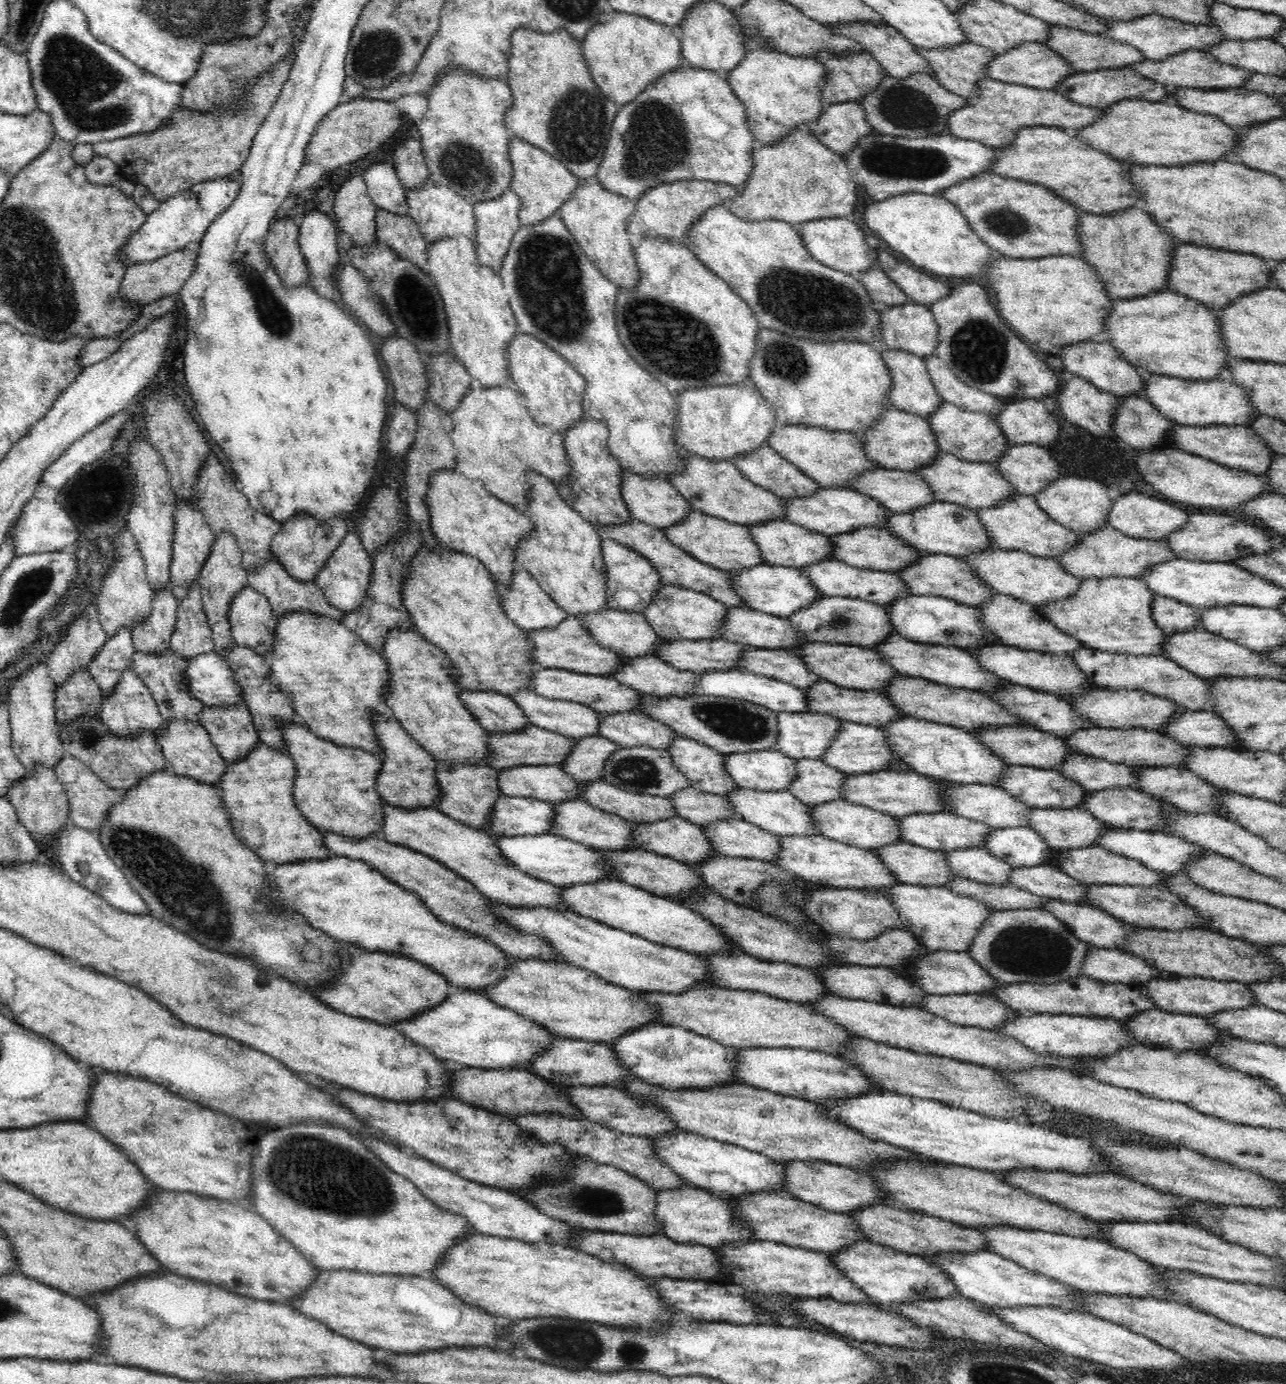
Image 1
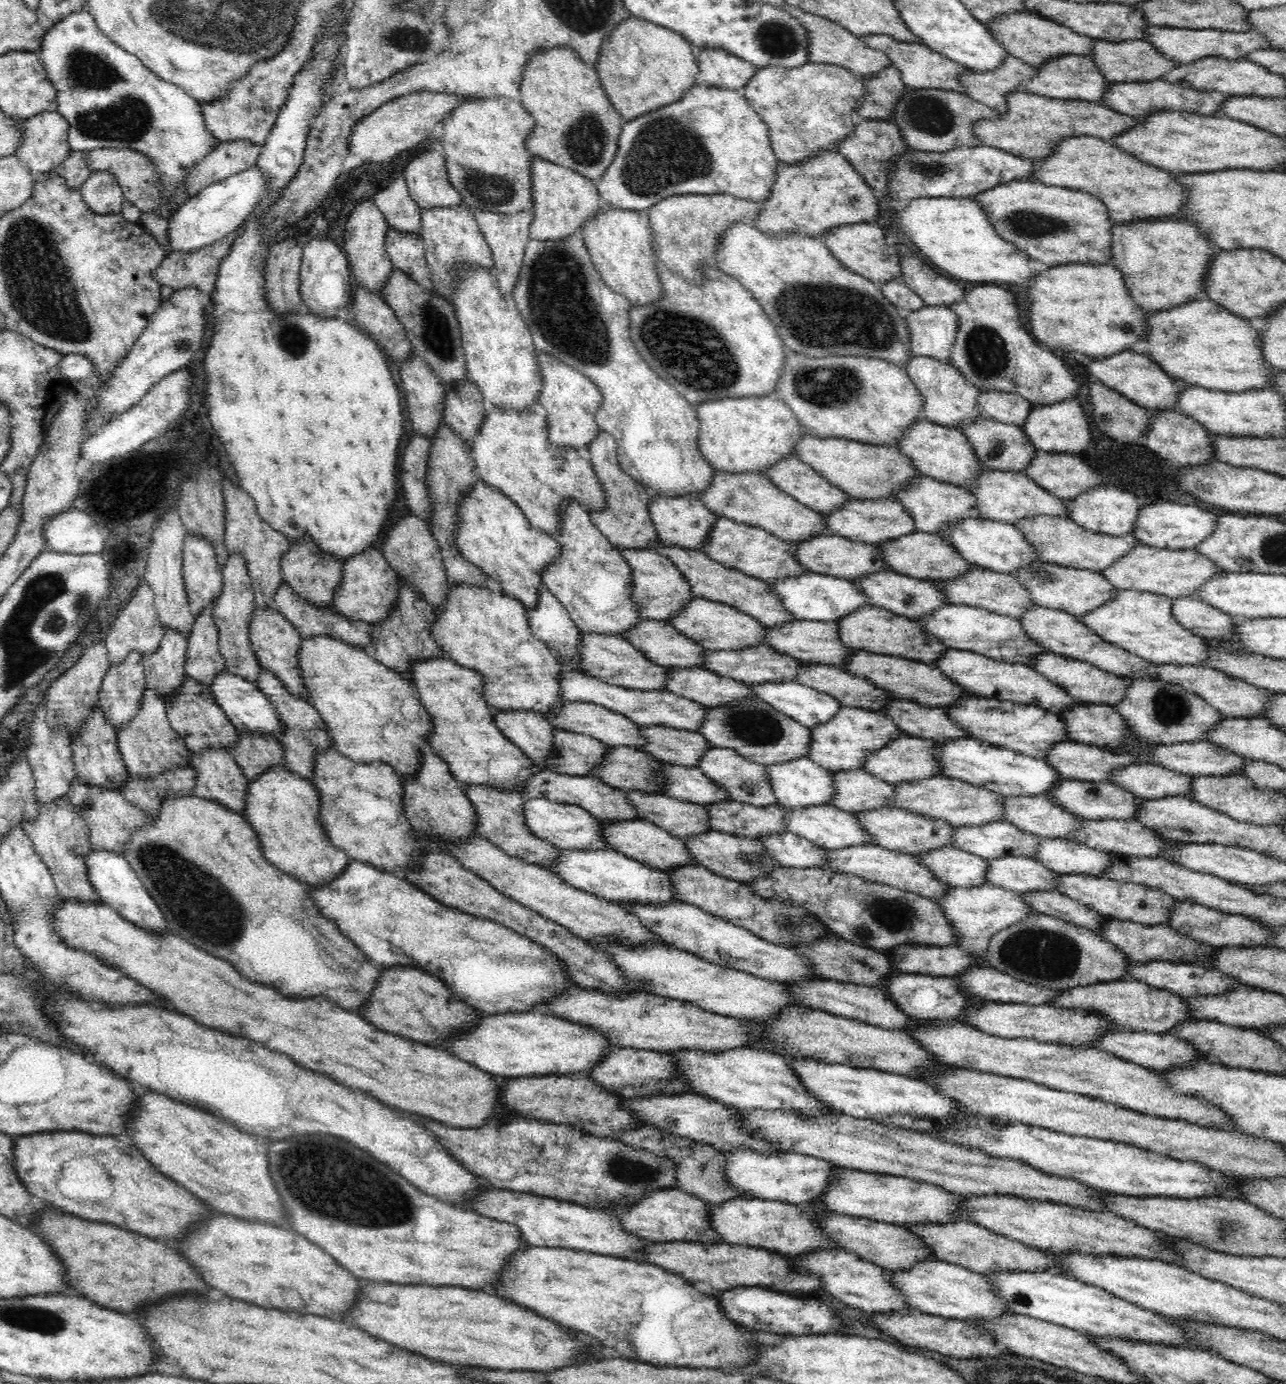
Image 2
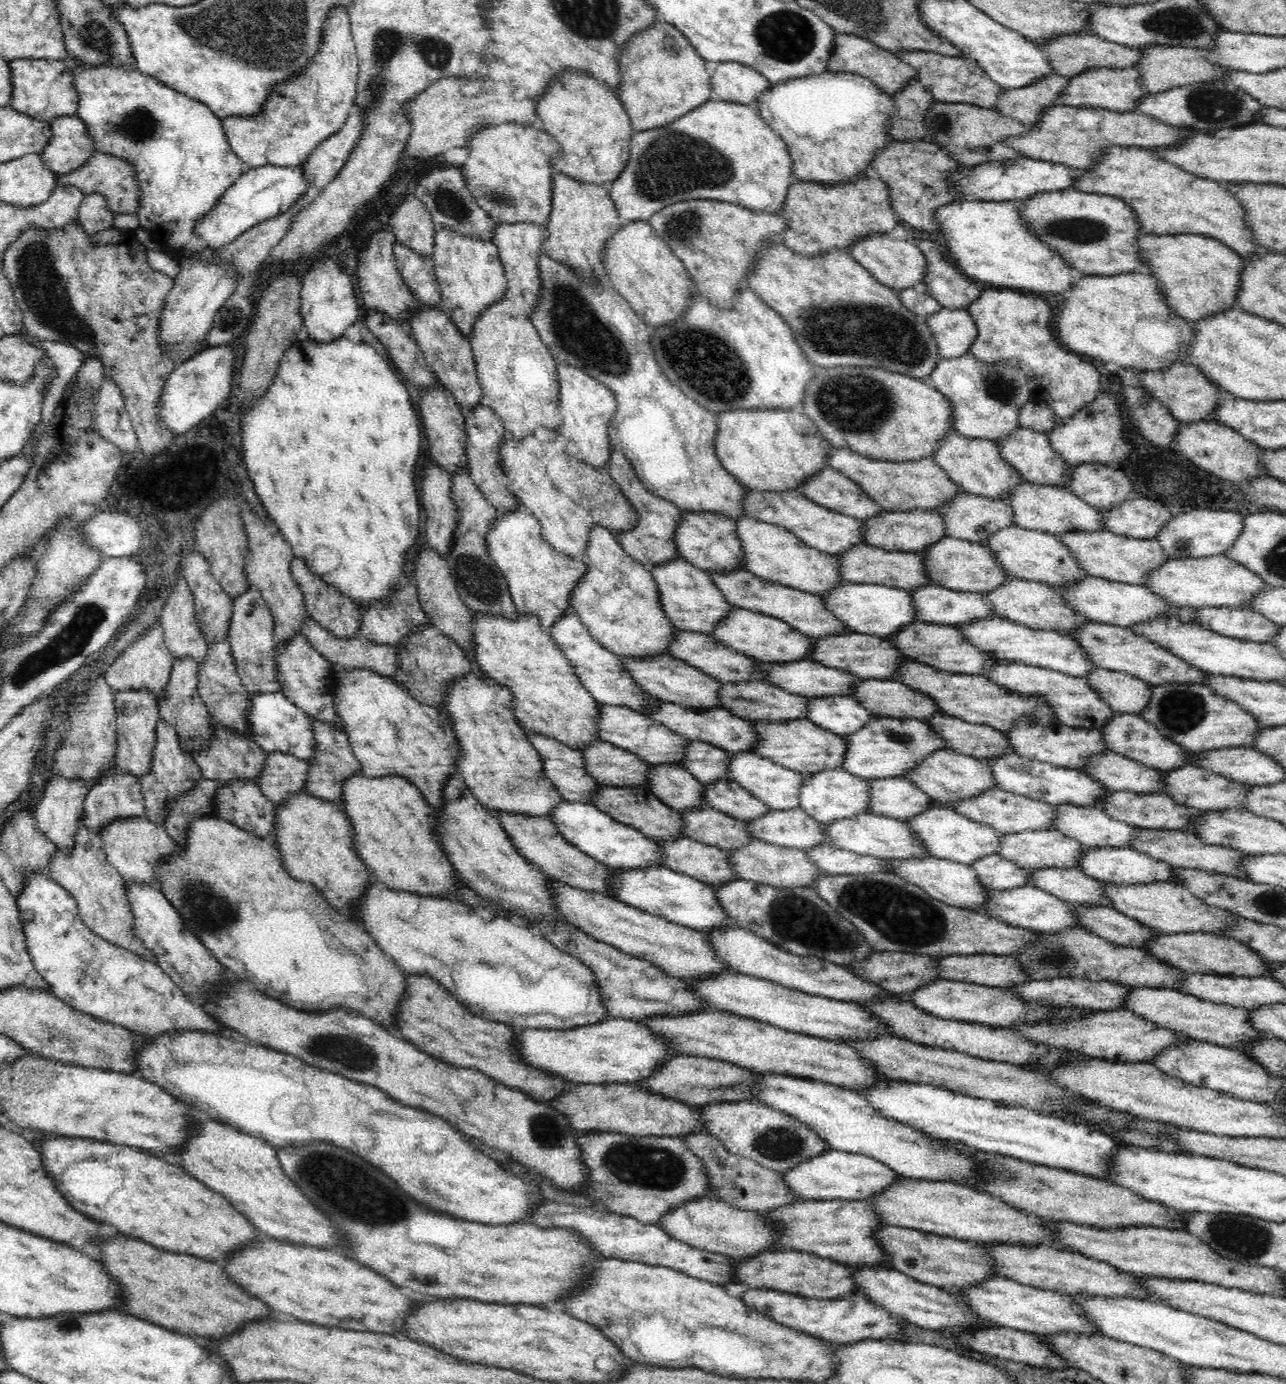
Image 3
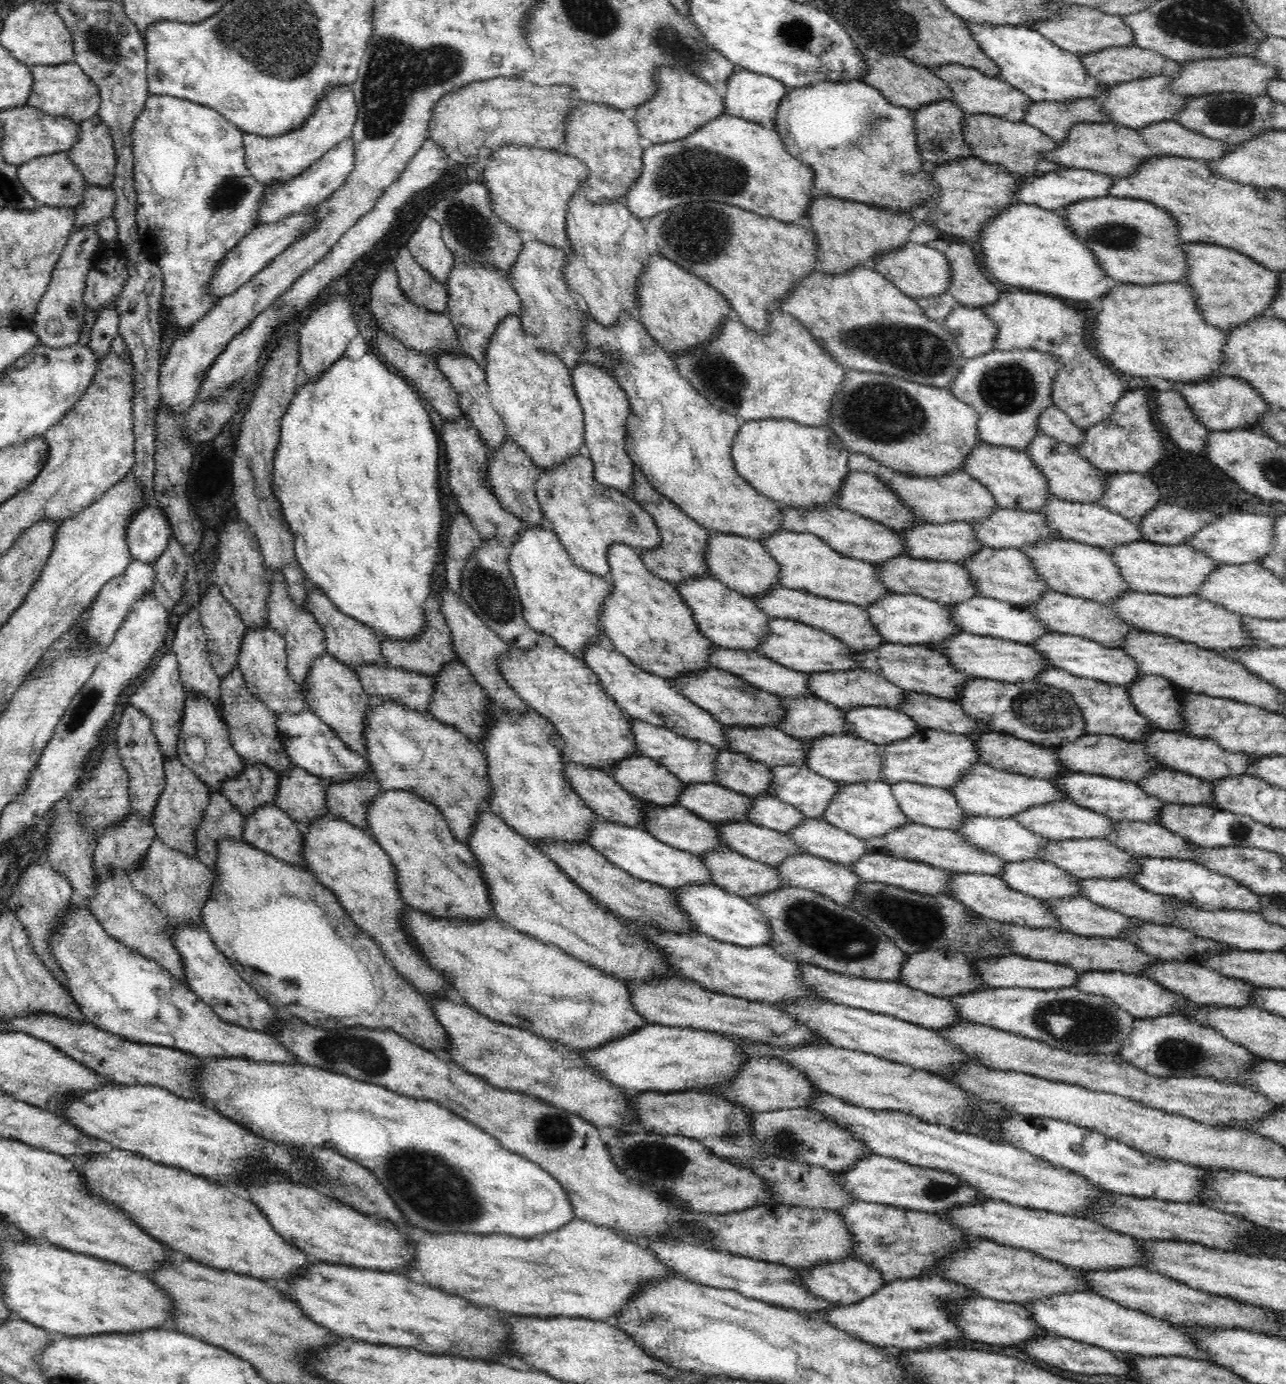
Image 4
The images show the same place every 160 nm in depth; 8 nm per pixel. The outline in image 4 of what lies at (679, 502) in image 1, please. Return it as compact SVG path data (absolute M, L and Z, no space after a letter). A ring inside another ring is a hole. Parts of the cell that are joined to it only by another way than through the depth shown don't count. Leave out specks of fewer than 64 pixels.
M710 531L703 559L708 565L709 574L716 580L719 580L724 586L742 593L747 597L757 597L769 591L772 587L779 587L779 566L774 557L762 546L758 540L744 538L742 536L733 535L732 533L719 533L718 531Z

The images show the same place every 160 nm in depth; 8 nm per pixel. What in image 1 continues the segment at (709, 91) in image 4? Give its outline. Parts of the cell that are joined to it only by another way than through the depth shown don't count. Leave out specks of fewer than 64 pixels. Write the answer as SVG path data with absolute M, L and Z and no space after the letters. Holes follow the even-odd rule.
M612 9L602 14L598 25L586 33L581 45L594 82L618 107L633 101L664 73L685 64L681 56L681 37L673 28L636 14Z

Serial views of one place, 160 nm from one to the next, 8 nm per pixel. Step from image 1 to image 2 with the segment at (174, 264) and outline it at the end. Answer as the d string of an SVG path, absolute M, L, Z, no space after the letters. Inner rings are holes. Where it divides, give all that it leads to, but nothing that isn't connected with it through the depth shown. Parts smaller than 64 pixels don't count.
M230 233L224 238L217 240L211 245L205 246L198 250L184 251L170 251L165 254L162 262L155 270L155 281L161 286L171 286L175 291L182 290L182 288L188 288L188 286L195 286L205 298L211 296L217 276L219 275L220 261L227 255L233 240L237 237L237 234Z

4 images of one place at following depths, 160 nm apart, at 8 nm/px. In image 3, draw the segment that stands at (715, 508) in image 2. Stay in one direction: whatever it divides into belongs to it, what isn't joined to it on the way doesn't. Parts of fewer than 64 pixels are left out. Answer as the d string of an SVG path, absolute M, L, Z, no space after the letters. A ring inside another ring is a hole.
M744 488L743 492L745 492L744 502L742 502L743 516L785 528L812 548L831 555L838 553L841 555L852 545L865 543L860 520L819 506L798 488L783 491Z

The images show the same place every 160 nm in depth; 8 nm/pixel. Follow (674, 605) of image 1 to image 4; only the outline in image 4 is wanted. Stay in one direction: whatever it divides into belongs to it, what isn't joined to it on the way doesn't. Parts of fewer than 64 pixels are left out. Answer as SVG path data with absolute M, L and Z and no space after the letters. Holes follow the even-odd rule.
M772 617L769 620L769 633L757 651L770 660L789 669L804 673L827 673L832 671L849 671L857 668L855 654L845 643L838 641L832 634L806 626L792 619Z

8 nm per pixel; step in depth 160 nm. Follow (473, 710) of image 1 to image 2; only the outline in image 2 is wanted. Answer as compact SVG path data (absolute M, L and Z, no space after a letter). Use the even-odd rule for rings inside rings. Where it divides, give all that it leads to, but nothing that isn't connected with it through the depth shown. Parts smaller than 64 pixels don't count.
M492 708L496 726L527 757L533 759L536 769L547 770L545 762L551 755L553 745L552 726L540 713L520 710L500 710Z

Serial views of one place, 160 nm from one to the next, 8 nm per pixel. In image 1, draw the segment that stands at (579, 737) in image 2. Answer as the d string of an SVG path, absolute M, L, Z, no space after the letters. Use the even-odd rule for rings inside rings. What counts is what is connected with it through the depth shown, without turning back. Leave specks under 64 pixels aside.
M526 725L518 732L494 733L487 732L487 745L490 751L489 757L483 762L496 770L507 769L513 766L522 765L558 765L564 762L564 759L573 749L577 739L567 737L563 734L555 733L551 730L540 728L539 726Z

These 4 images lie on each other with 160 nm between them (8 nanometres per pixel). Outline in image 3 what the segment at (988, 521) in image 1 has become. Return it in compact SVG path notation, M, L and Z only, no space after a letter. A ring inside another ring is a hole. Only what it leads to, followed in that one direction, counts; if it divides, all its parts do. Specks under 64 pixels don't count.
M1072 531L1059 535L1061 543L1077 558L1079 566L1090 577L1102 577L1110 581L1142 585L1149 574L1169 558L1160 543L1154 539L1132 538L1110 531Z

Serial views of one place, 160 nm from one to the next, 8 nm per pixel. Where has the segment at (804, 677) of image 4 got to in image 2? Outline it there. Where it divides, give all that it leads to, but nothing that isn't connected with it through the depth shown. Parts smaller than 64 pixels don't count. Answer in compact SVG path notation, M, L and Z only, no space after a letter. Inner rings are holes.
M644 619L621 634L646 658L666 667L702 667L706 649L680 634L669 621Z

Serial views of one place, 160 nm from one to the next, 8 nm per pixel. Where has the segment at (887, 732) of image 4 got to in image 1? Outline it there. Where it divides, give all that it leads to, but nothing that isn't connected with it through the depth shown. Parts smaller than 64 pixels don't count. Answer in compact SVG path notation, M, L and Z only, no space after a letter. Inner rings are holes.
M719 670L698 673L693 690L698 695L722 696L724 698L746 700L760 706L765 706L776 712L803 713L807 711L807 698L803 693L803 689L792 686L788 682L780 682L778 679L744 671Z

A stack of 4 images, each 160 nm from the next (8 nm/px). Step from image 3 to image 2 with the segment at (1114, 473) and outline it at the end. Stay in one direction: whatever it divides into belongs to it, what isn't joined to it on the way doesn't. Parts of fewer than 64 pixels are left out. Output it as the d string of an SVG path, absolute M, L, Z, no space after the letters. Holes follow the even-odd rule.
M1038 451L1022 472L1060 499L1072 499L1104 485L1102 477L1078 454Z

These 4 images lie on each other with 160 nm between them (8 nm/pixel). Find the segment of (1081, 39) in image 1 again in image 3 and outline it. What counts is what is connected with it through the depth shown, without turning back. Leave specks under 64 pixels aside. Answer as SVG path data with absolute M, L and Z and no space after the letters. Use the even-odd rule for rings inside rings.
M1150 45L1137 49L1141 57L1135 69L1140 73L1142 86L1145 91L1156 94L1157 92L1173 89L1174 87L1208 81L1225 82L1225 72L1233 69L1215 64L1206 60L1205 54L1208 49L1170 46L1170 45Z

